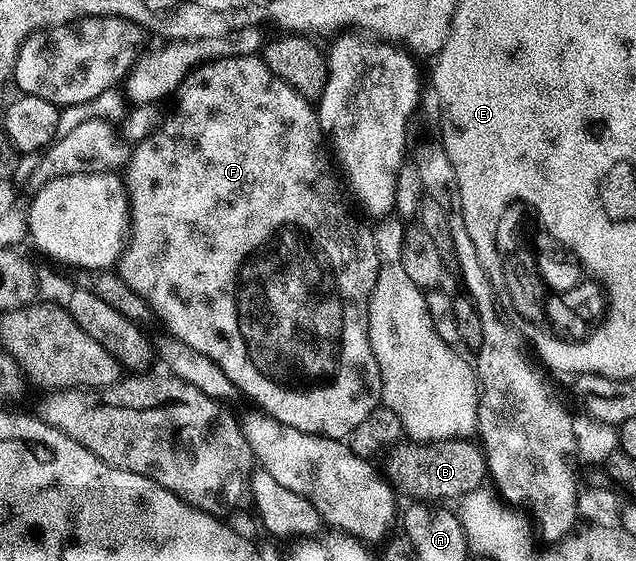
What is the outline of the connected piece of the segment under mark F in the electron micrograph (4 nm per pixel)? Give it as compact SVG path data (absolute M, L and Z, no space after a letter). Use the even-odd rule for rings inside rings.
M257 55L231 57L230 59L217 59L198 63L191 71L186 73L185 79L182 80L175 92L175 99L178 99L177 112L170 119L168 116L153 134L146 135L145 140L136 144L130 156L129 166L124 168L123 171L123 182L129 193L130 201L131 236L128 238L125 250L122 252L119 260L119 274L121 279L127 281L127 285L131 285L131 289L135 289L135 293L139 293L139 297L143 297L143 301L147 301L147 305L153 310L154 316L158 320L162 319L165 322L165 327L169 330L166 332L172 338L183 341L183 345L191 345L191 349L195 349L195 353L203 353L203 357L211 357L211 361L215 361L215 365L219 365L223 369L223 373L227 373L227 377L231 377L231 381L237 386L238 392L242 396L246 395L251 402L258 403L261 406L258 408L269 418L283 425L287 425L291 429L299 429L303 433L322 435L328 439L348 440L353 431L359 429L361 422L374 409L382 406L383 403L381 397L381 370L375 361L375 353L371 349L371 341L369 340L369 302L373 296L375 281L377 280L377 274L381 268L382 261L377 256L377 240L374 232L372 230L368 231L349 212L349 207L345 204L344 197L341 196L341 187L337 184L338 176L335 174L334 164L327 154L327 147L323 142L323 136L321 134L321 123L317 119L314 104L310 100L304 99L295 89L291 89L291 85L287 85L282 79L275 77L275 73L271 73L271 69L267 69L264 59Z

